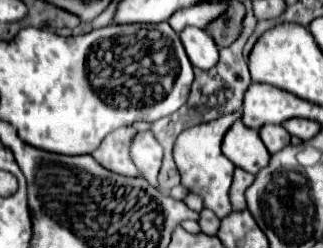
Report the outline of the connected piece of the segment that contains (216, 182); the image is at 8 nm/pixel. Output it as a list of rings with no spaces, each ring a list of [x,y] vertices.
[[[241,111],[223,115],[223,117],[219,117],[215,121],[209,121],[209,123],[195,125],[195,127],[183,131],[177,137],[175,151],[173,151],[173,157],[175,157],[175,163],[179,167],[183,185],[191,193],[201,195],[203,201],[205,201],[205,207],[215,211],[219,217],[225,217],[225,215],[233,213],[233,207],[229,203],[229,187],[231,187],[231,181],[233,181],[235,165],[221,153],[221,143],[223,143],[225,131],[229,131],[229,127],[235,121],[241,121]]]

